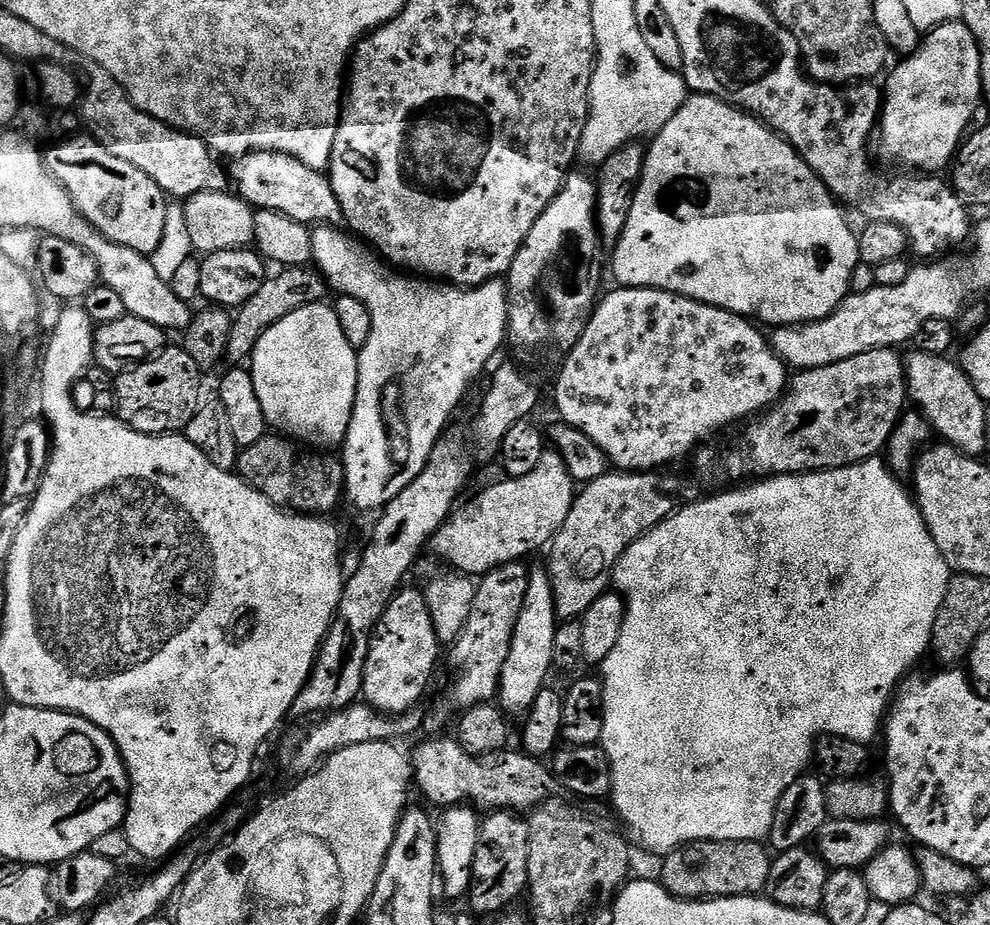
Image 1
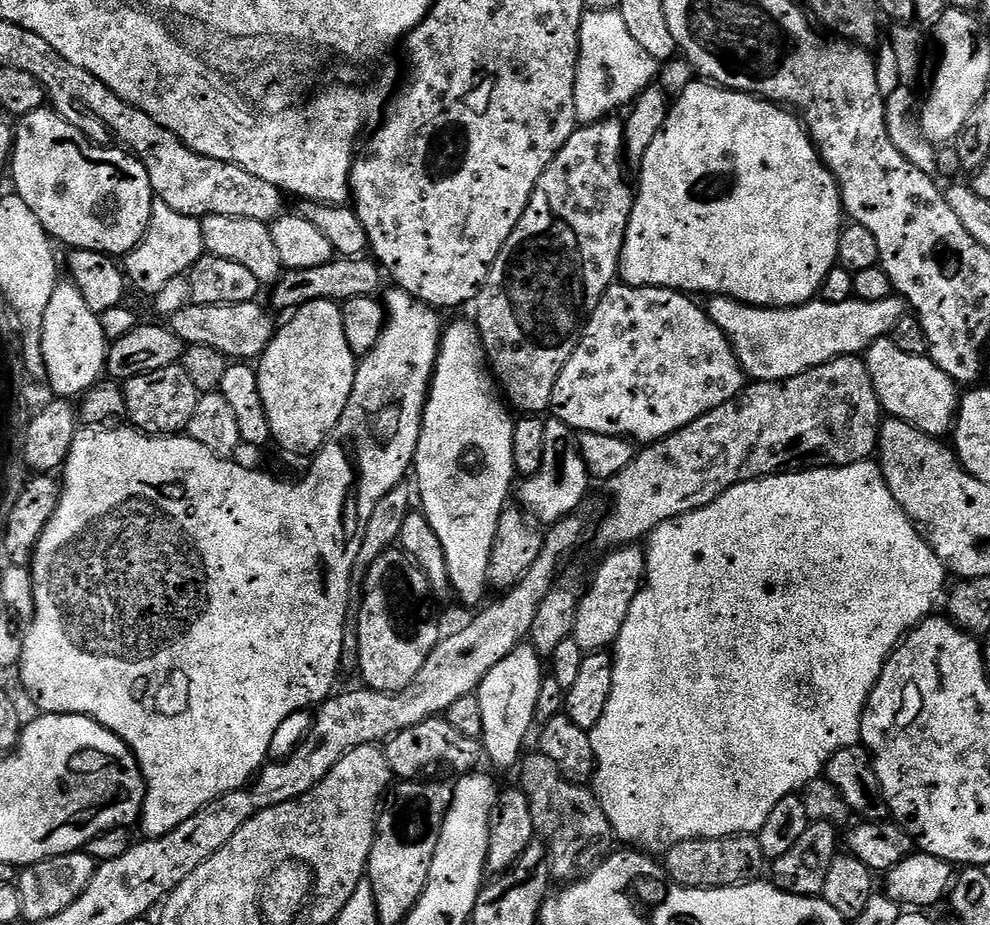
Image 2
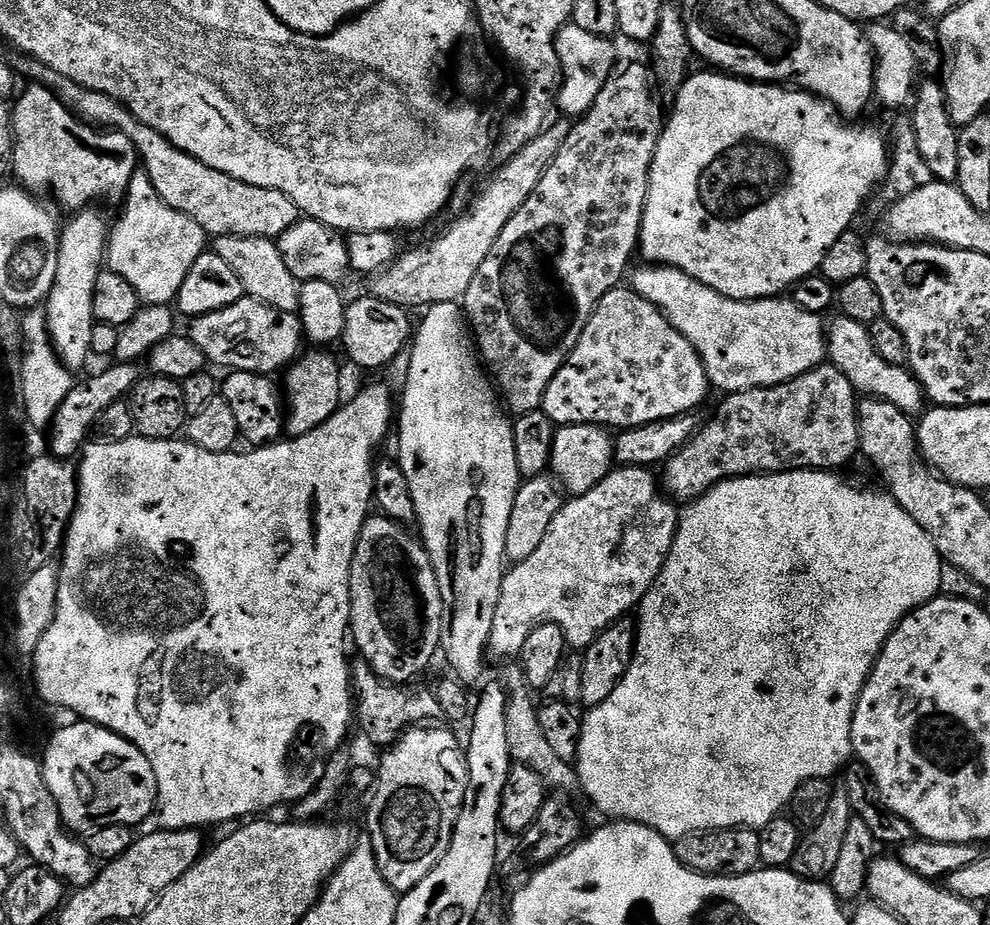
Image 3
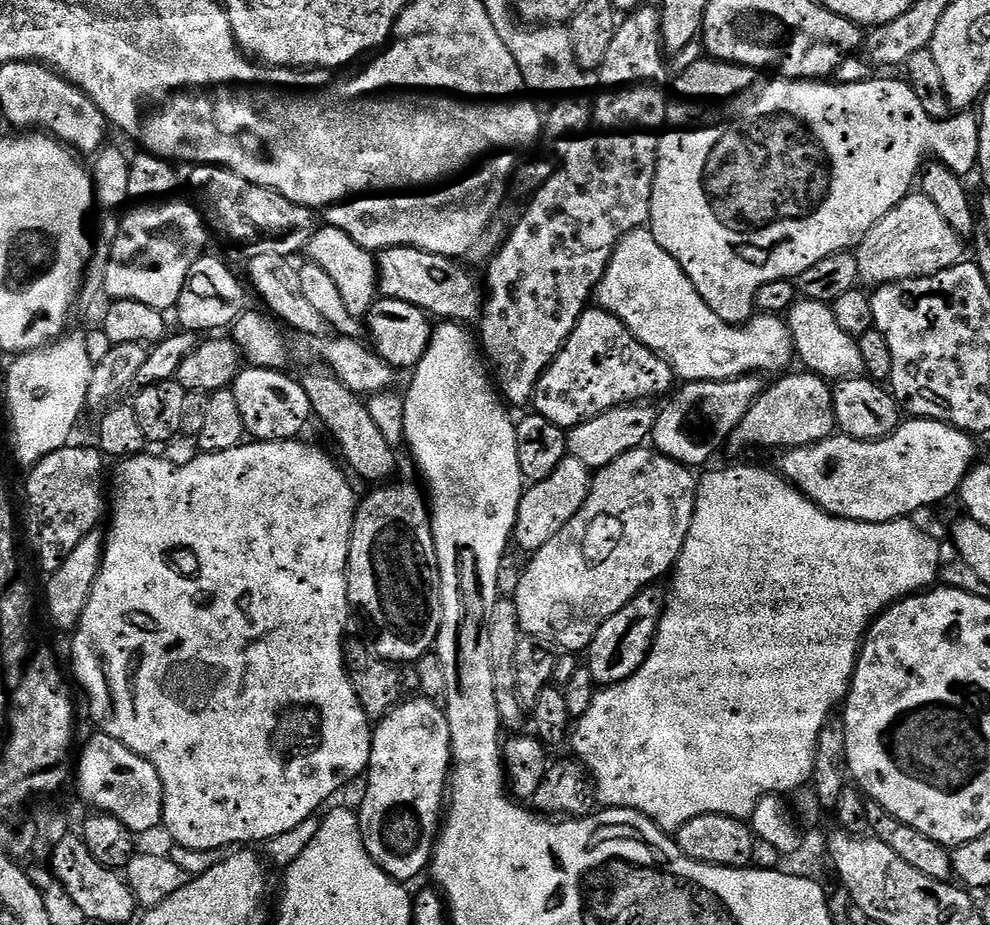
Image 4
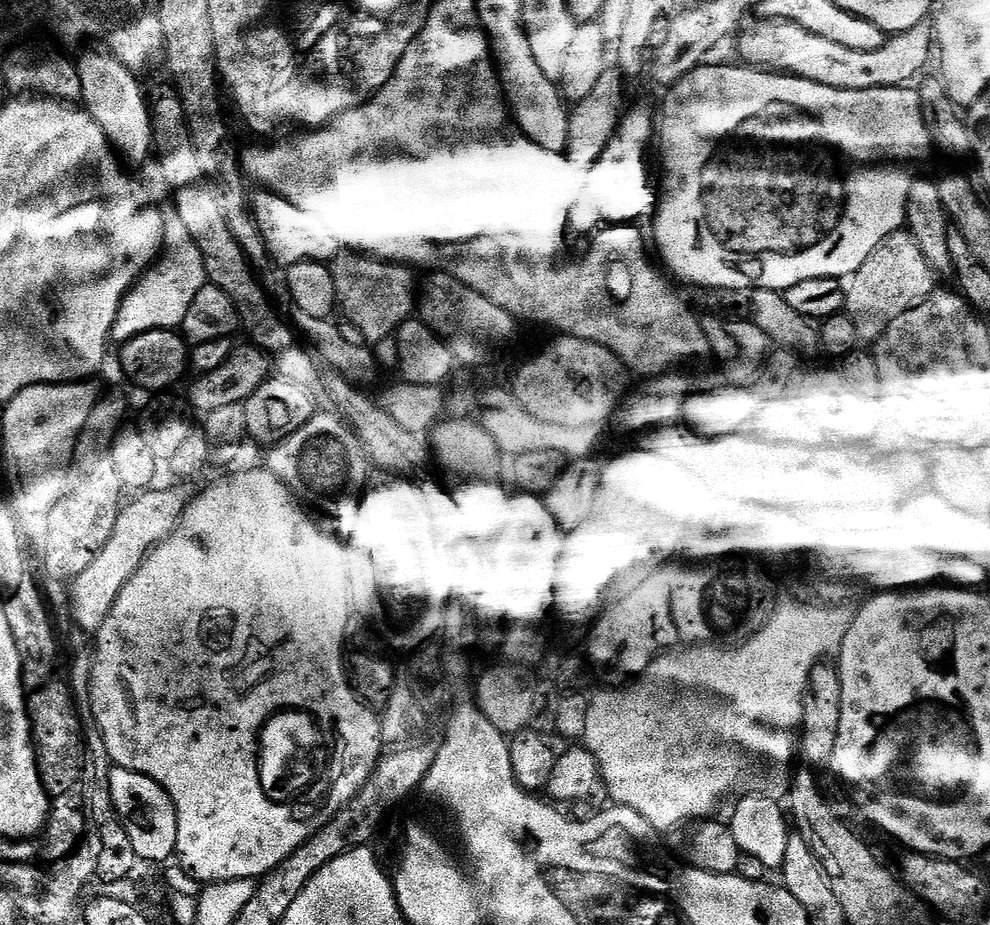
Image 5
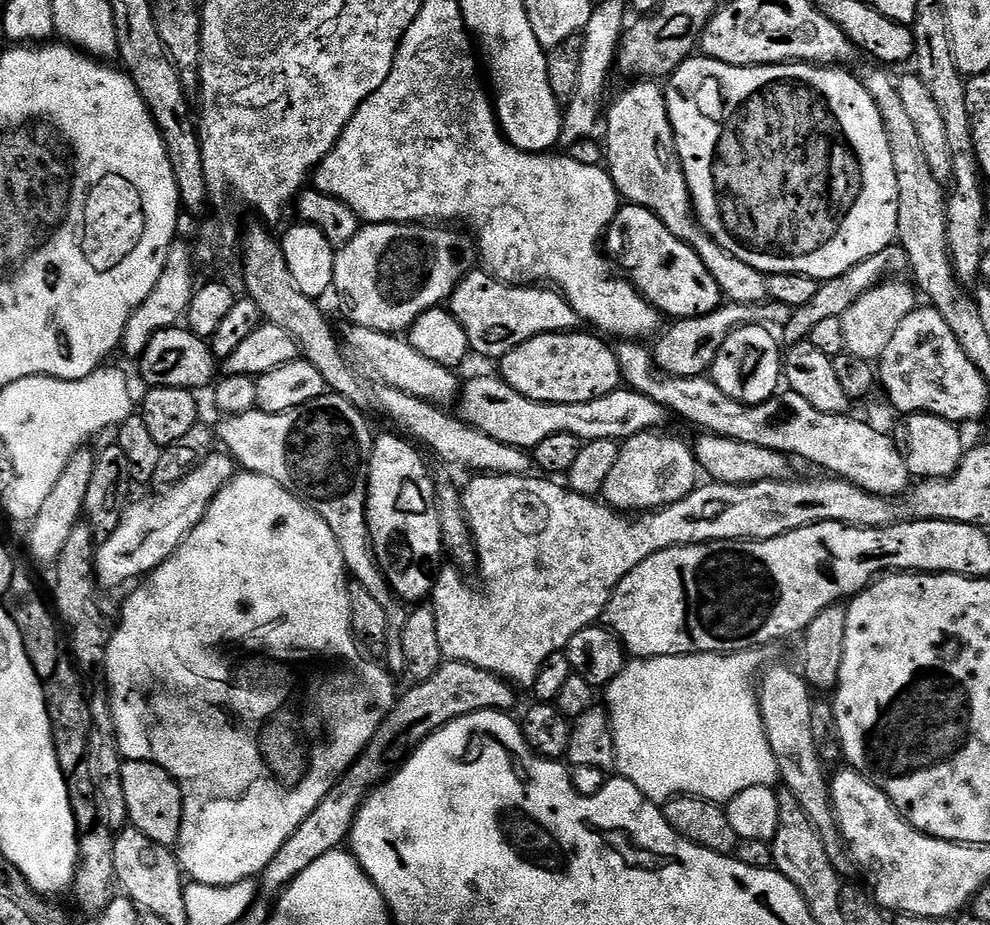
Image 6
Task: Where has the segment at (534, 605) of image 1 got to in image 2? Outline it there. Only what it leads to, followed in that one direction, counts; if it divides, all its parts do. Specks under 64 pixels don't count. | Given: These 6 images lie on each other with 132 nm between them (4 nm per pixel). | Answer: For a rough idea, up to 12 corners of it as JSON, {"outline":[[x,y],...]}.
{"outline":[[519,644],[474,694],[484,755],[521,759],[537,723],[545,661]]}

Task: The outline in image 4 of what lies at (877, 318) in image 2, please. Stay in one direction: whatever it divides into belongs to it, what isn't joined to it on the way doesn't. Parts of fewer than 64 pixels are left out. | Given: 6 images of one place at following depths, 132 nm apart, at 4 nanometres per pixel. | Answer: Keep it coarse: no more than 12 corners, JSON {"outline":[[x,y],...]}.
{"outline":[[647,227],[596,287],[684,382],[780,374],[779,315],[718,318]]}

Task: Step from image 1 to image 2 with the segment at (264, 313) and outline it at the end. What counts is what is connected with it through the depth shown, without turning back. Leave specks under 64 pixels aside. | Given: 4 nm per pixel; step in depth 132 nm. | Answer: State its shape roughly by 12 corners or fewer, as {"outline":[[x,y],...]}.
{"outline":[[333,258],[287,269],[271,285],[273,309],[376,296],[372,258]]}

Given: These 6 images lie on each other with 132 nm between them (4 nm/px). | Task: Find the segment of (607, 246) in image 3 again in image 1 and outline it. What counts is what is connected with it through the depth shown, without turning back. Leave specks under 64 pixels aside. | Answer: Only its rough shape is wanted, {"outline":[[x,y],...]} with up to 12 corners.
{"outline":[[569,171],[506,274],[507,343],[544,360],[597,299],[596,181]]}

